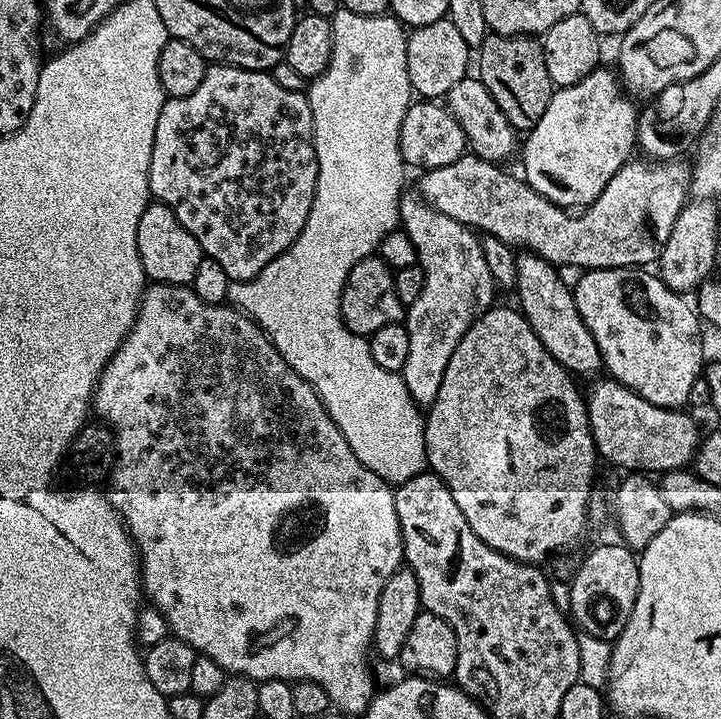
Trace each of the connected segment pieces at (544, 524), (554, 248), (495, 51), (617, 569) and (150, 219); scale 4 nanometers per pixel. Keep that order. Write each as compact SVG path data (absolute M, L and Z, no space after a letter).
M493 306L481 314L476 321L462 334L462 342L450 354L450 362L446 366L446 374L442 374L442 386L438 386L438 398L427 405L424 416L424 445L426 446L427 467L438 479L450 489L454 503L466 522L470 522L470 530L486 542L494 550L511 560L521 560L523 564L543 565L547 556L555 552L564 552L567 548L576 548L584 540L588 532L588 499L592 496L592 479L596 476L598 453L596 443L592 437L592 427L588 421L588 405L582 392L576 389L577 381L560 363L538 342L538 334L526 322L524 313L512 308Z
M471 154L459 156L450 166L427 169L421 175L424 177L420 180L419 191L432 207L462 222L467 228L484 236L498 238L512 245L513 249L538 254L551 264L569 264L579 270L639 268L655 265L659 261L660 251L666 246L666 238L670 238L670 230L674 230L674 222L689 199L692 182L691 167L687 163L683 164L683 159L659 162L639 159L622 165L618 174L610 178L606 190L602 190L602 194L598 194L598 198L594 198L594 202L579 214L573 214L569 209L560 208L554 202L542 198L542 194L535 192L527 180L519 175L511 176L493 161Z
M490 34L480 43L480 72L478 78L490 90L494 102L498 102L498 110L506 114L510 126L517 133L527 134L532 131L538 118L546 114L546 106L550 106L550 98L554 85L546 70L544 45L531 35L497 36Z
M623 542L600 544L584 556L568 584L569 611L574 624L583 635L615 642L618 634L630 622L630 610L638 598L640 562L637 553Z
M149 202L138 218L138 258L142 258L142 270L149 281L158 284L182 284L191 286L198 262L206 259L198 246L198 238L178 222L174 210L159 202Z

